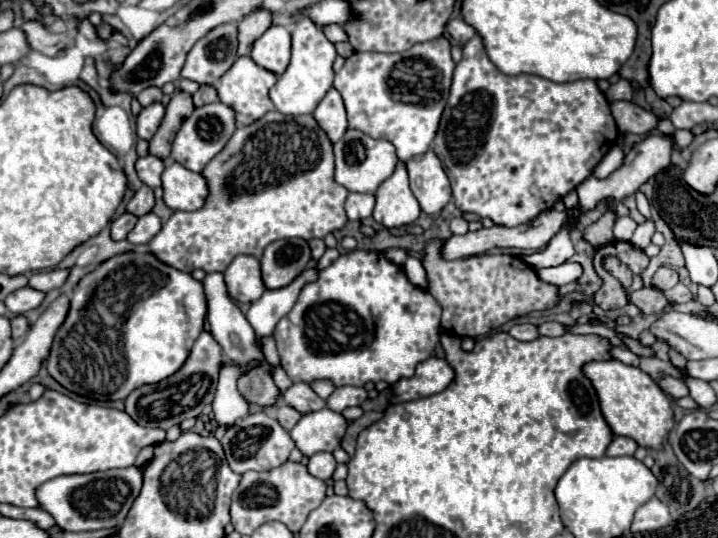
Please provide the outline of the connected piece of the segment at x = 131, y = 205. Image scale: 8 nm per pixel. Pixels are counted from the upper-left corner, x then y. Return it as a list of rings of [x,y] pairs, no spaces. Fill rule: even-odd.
[[[143,185],[143,187],[133,195],[133,199],[127,203],[127,211],[133,213],[133,215],[137,215],[137,217],[141,217],[141,215],[149,213],[149,211],[153,209],[153,205],[155,205],[153,189],[147,187],[147,185]]]

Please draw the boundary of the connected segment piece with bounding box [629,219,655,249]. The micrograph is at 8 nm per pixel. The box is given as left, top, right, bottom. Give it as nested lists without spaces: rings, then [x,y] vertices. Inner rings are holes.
[[[651,219],[647,221],[647,223],[641,223],[637,229],[635,229],[635,233],[633,233],[633,237],[631,237],[631,245],[633,247],[637,247],[637,249],[645,249],[649,243],[651,243],[651,235],[655,233],[655,225],[651,223]]]

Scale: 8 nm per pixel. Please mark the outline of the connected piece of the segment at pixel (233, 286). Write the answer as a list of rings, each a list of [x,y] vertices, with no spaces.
[[[237,255],[223,275],[229,297],[239,303],[253,303],[265,291],[265,285],[261,281],[259,259],[253,255]]]

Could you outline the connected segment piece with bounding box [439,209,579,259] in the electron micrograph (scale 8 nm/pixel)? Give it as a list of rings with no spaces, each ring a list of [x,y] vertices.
[[[547,209],[541,211],[533,221],[525,223],[525,225],[517,225],[517,227],[505,227],[505,225],[493,225],[491,229],[481,229],[475,233],[465,233],[465,235],[451,235],[449,239],[443,241],[441,245],[441,257],[443,259],[463,259],[463,257],[475,257],[493,249],[523,249],[523,251],[539,251],[543,249],[549,239],[557,233],[557,229],[561,229],[561,225],[565,223],[567,217],[575,217],[579,213],[569,213],[569,211],[555,211],[555,209]]]

